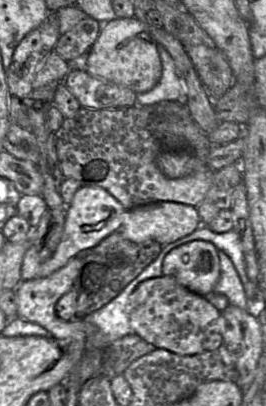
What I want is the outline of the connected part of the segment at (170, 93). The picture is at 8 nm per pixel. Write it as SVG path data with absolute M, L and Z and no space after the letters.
M157 45L162 63L162 75L158 84L148 92L137 94L137 105L152 105L165 100L185 102L187 87L185 80L176 73L174 60L166 49Z

